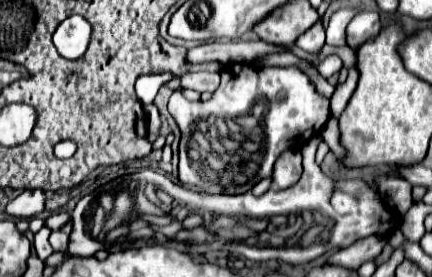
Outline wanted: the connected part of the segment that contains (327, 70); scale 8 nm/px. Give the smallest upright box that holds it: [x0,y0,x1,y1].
[319,54,343,78]

